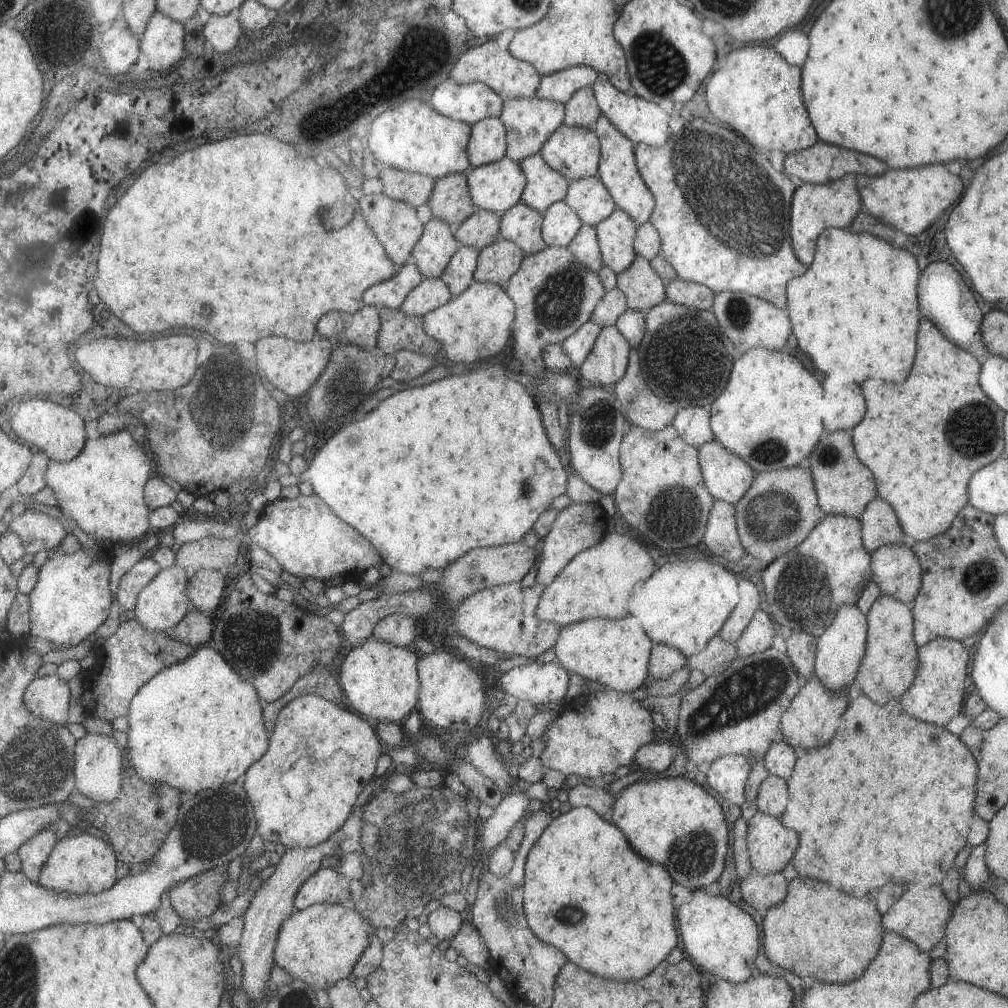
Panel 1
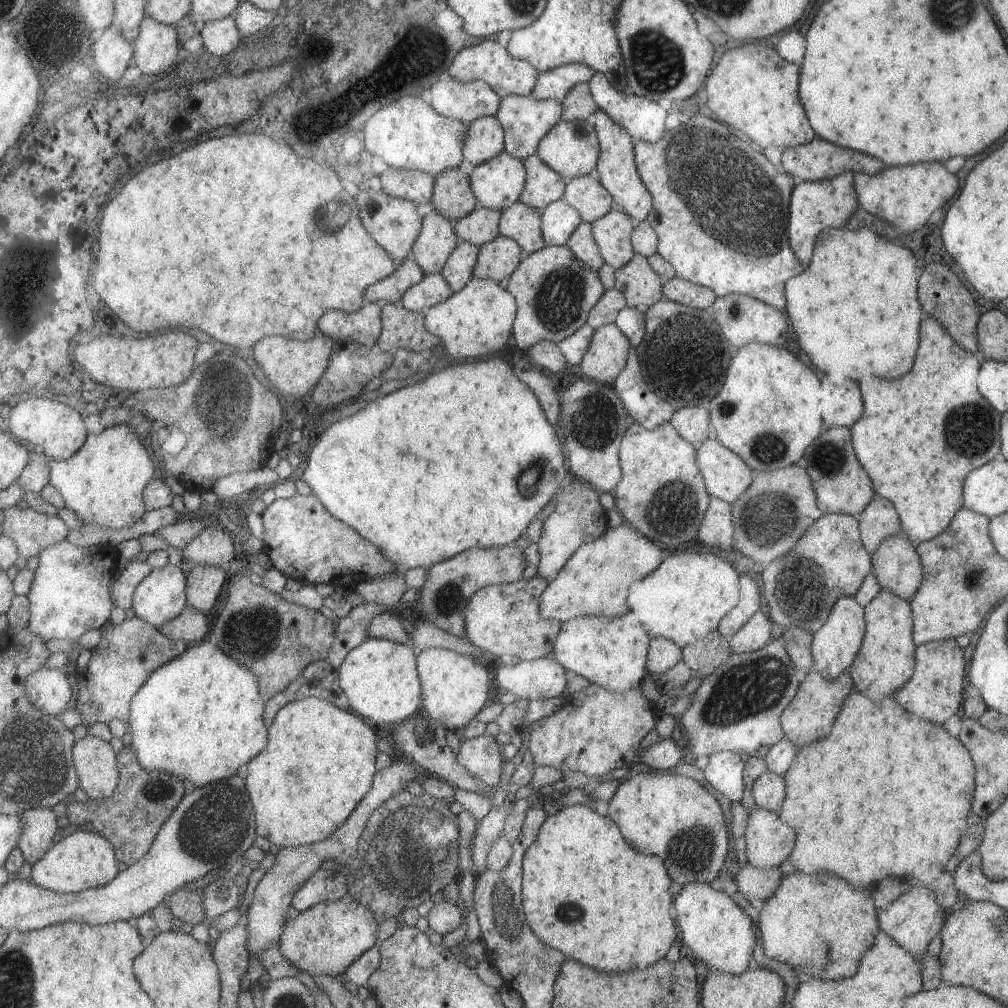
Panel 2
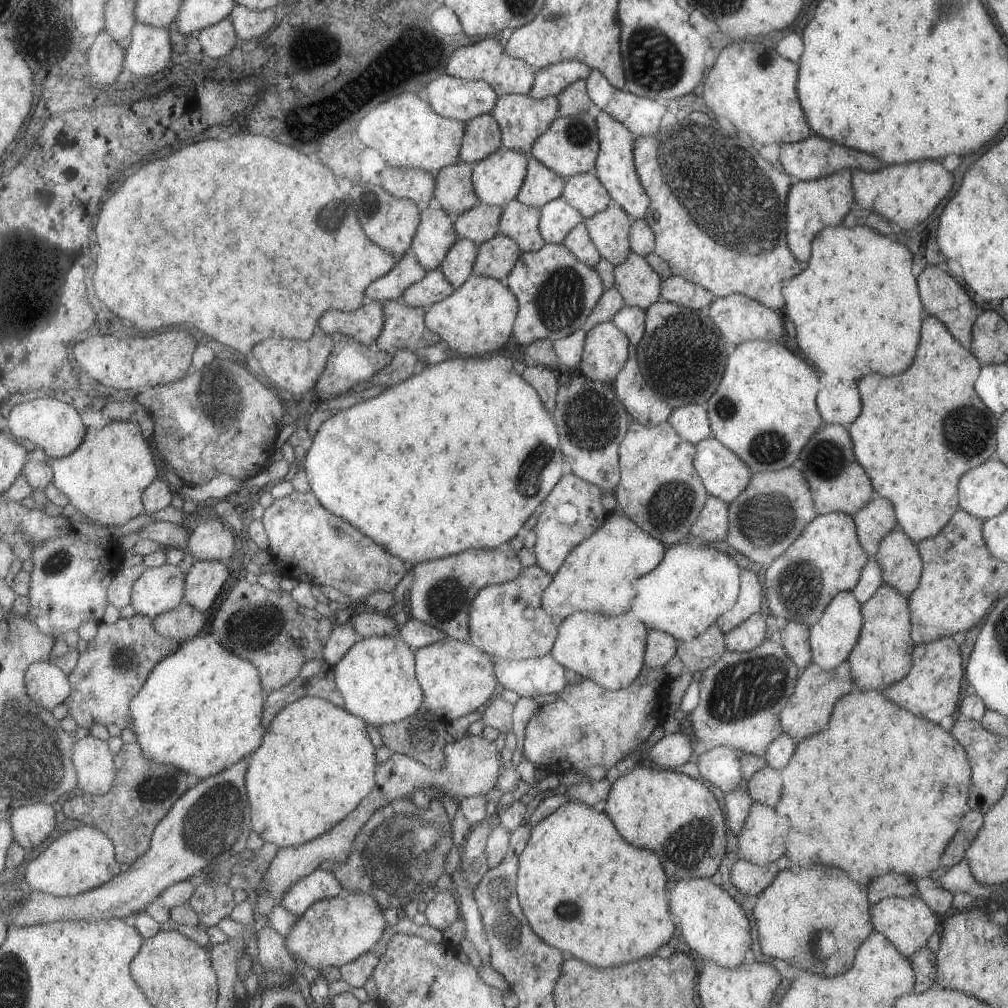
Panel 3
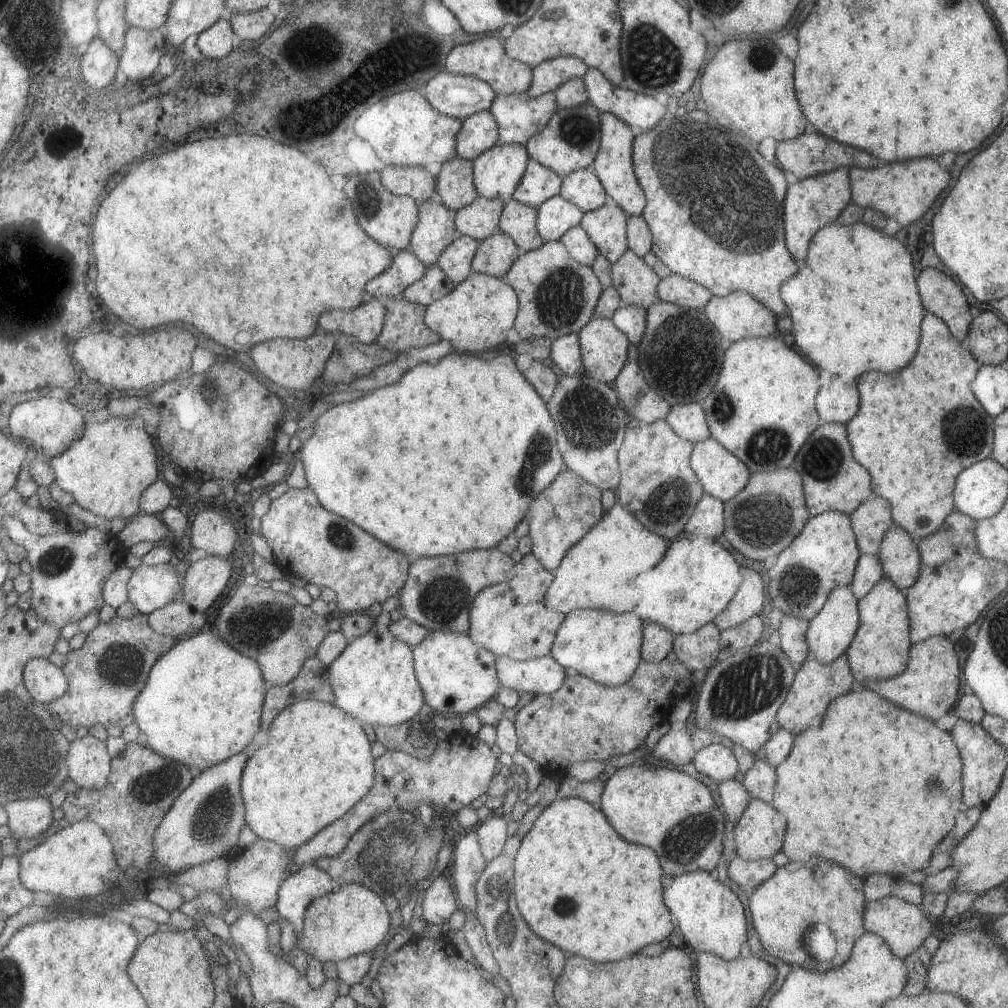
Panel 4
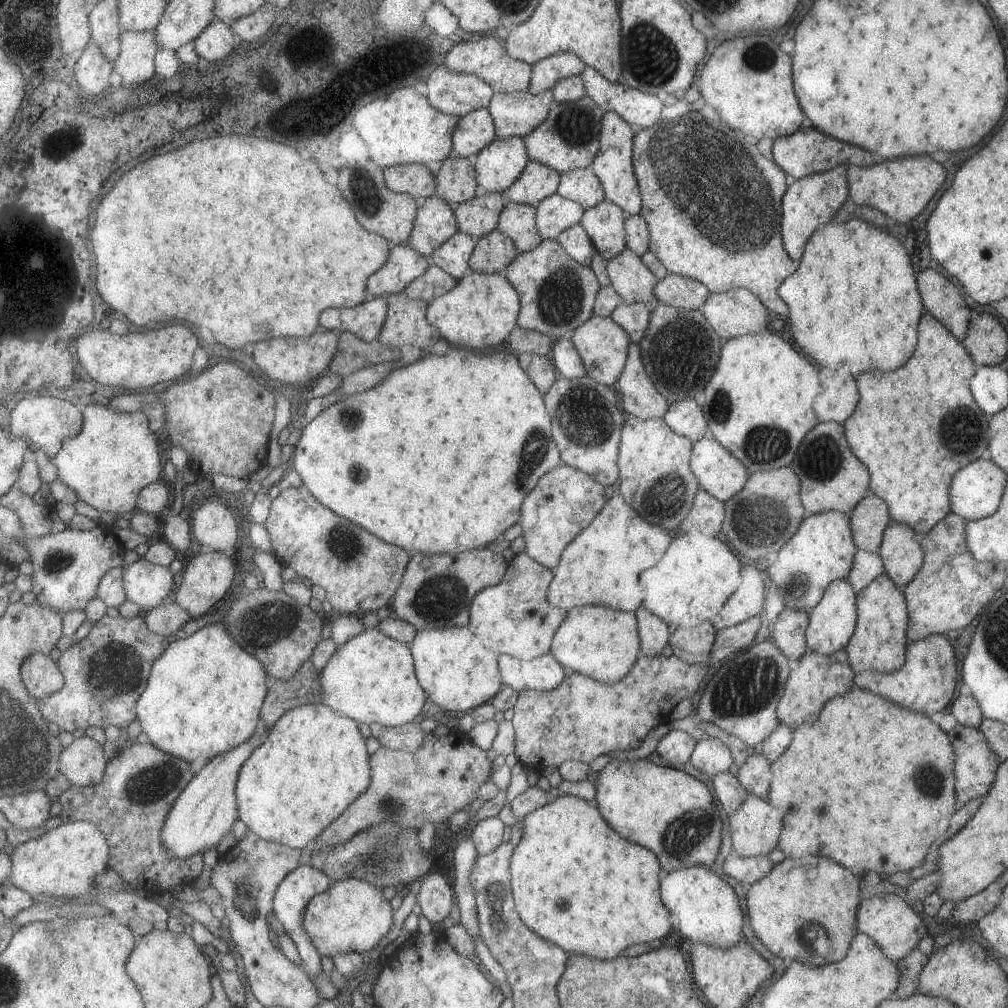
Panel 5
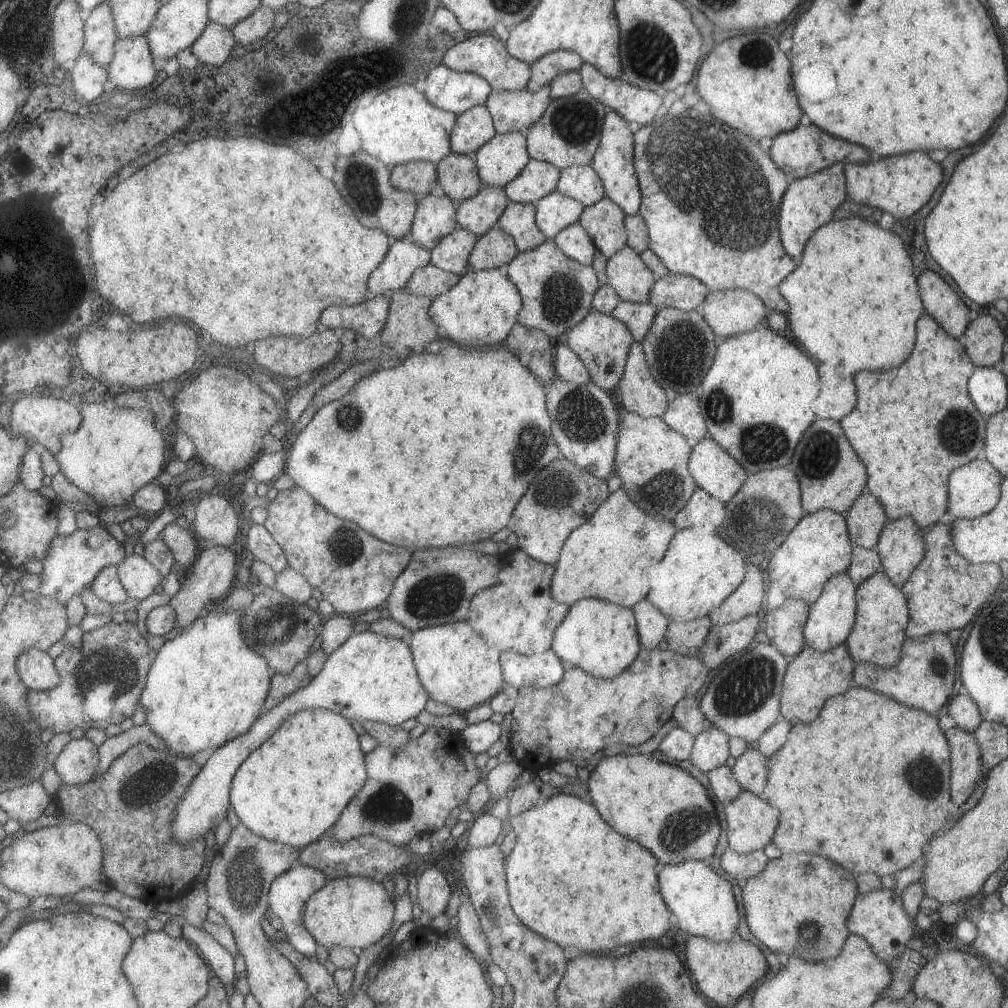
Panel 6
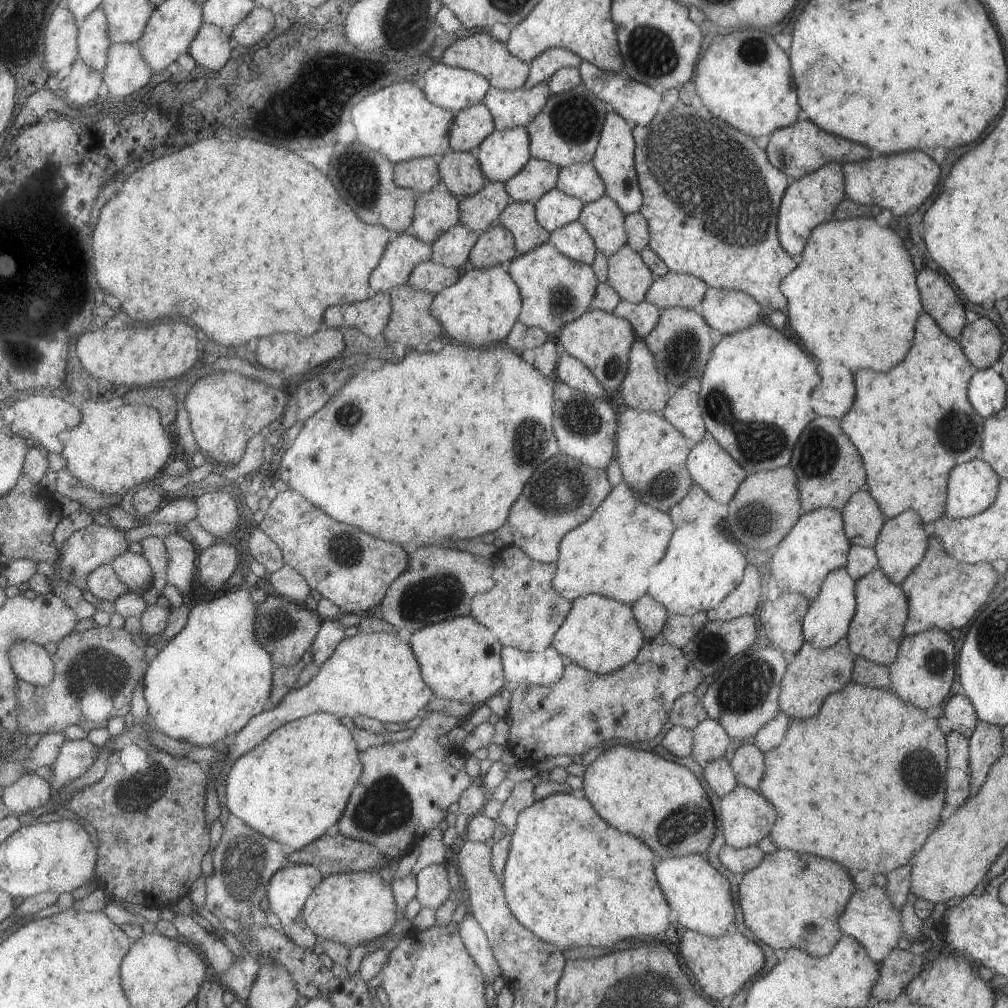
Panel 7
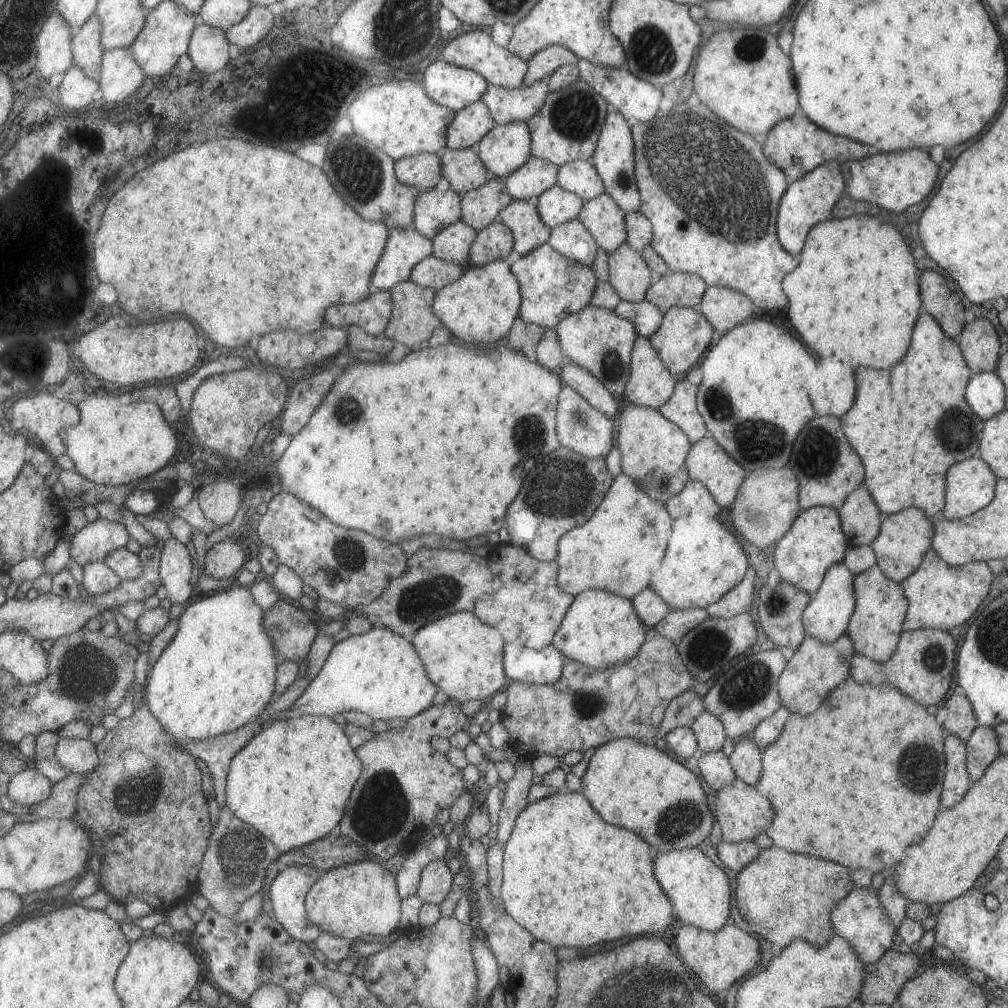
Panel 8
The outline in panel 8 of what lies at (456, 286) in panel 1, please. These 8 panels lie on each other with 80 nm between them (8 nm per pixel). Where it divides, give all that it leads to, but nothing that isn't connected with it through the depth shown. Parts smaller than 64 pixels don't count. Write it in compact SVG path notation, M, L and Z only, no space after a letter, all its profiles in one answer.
M458 220L432 238L432 256L454 264L465 264L475 237L476 230Z

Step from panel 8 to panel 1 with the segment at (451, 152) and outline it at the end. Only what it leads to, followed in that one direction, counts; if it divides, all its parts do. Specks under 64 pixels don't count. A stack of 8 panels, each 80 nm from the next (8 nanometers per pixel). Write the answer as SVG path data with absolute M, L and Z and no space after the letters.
M451 173L435 179L426 204L434 216L451 227L460 225L477 209L468 193L463 173Z

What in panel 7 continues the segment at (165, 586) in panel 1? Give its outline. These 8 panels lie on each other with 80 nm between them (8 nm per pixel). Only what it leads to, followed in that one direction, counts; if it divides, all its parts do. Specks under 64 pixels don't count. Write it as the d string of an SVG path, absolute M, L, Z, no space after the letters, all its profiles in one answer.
M121 552L112 563L116 576L125 584L128 591L149 588L152 583L152 569L142 554Z

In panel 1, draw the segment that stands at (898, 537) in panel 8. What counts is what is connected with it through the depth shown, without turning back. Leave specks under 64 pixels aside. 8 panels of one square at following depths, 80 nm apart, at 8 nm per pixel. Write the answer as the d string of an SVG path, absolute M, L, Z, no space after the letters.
M881 545L870 553L870 569L872 575L869 581L880 588L881 594L908 604L917 596L921 584L921 567L913 551L905 545Z

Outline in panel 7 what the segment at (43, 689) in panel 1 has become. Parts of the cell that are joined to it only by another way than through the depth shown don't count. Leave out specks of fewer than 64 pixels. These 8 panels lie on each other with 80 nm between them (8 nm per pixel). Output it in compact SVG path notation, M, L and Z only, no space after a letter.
M19 640L9 648L9 660L18 679L36 686L49 686L56 676L53 658L43 646Z

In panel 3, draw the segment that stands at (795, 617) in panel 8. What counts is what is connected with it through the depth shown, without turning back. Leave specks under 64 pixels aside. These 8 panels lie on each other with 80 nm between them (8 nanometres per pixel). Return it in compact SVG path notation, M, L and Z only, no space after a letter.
M787 621L780 637L780 645L797 668L804 670L812 663L807 625Z

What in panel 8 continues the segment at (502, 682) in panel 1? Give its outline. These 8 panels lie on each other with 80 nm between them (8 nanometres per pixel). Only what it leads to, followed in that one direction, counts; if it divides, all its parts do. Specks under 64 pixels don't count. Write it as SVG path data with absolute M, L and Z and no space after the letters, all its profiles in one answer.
M507 642L503 646L503 671L508 682L553 684L561 676L565 658L551 644L532 650Z

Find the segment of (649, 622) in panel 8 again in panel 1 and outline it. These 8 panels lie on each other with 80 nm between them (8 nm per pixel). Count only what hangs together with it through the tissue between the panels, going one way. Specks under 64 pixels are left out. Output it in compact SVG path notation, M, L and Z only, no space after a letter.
M652 645L648 658L648 676L664 679L687 666L688 662L677 649L667 645Z

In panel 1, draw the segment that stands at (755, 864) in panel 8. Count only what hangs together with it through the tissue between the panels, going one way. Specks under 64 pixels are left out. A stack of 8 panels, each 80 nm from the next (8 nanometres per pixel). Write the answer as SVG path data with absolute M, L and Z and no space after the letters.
M801 875L788 882L785 898L766 910L762 918L765 956L783 970L804 978L813 976L820 983L848 983L857 980L880 948L884 928L873 895L855 898L828 884Z

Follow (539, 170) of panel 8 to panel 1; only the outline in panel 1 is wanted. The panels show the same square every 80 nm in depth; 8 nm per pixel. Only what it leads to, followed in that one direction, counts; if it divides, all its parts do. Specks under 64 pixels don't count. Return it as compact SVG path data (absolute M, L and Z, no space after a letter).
M539 153L517 162L525 177L520 202L543 214L551 204L563 201L568 180L554 171Z

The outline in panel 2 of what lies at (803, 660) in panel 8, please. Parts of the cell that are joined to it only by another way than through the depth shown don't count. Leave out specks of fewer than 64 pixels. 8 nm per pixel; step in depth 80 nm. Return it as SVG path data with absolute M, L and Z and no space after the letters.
M815 670L803 675L795 696L789 701L785 710L780 714L780 725L787 739L797 750L805 742L815 742L825 738L831 732L831 726L840 711L844 698L853 692L853 686L848 670L842 672L836 679L827 680Z

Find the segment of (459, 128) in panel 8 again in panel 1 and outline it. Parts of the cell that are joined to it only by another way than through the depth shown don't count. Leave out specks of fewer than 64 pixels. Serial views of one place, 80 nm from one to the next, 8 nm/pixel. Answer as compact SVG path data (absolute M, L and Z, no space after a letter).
M499 117L484 118L470 126L466 155L475 167L506 156L506 130Z

